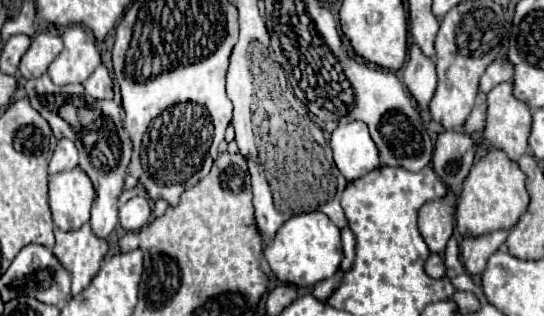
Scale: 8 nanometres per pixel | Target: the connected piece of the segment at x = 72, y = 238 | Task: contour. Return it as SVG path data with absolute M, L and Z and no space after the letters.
M90 224L74 230L74 234L66 234L62 230L54 230L56 246L52 254L60 260L60 264L72 276L72 296L80 294L92 278L98 274L102 258L108 252L108 244L102 238L96 238L90 230Z

